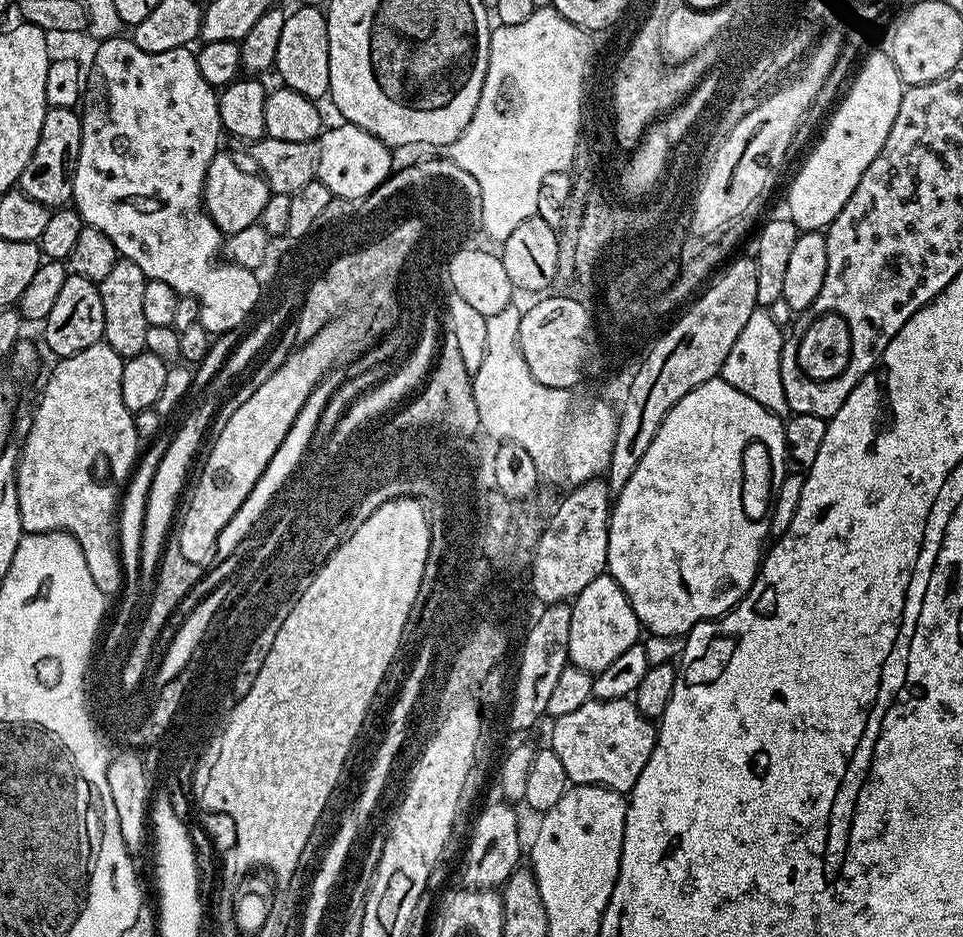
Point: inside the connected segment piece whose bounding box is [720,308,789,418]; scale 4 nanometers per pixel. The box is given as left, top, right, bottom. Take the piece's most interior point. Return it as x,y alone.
753,365

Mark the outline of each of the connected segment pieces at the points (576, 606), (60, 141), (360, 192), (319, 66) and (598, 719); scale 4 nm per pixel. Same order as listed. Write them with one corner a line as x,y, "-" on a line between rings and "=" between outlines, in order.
605,574
594,578
586,590
576,595
571,610
568,659
573,668
593,674
606,670
606,666
610,666
618,654
630,650
630,646
641,639
642,625
634,614
634,606
630,606
626,594
613,576
=
49,108
42,122
42,134
30,162
20,175
19,191
25,192
34,202
42,202
49,210
67,205
72,199
72,179
80,153
82,130
80,116
70,108
=
347,122
337,128
325,127
318,137
316,150
316,179
330,190
330,194
349,202
368,196
376,187
383,185
392,176
394,165
393,149
383,144
374,134
=
323,7
296,8
284,17
282,38
278,38
278,54
274,72
280,75
279,83
306,98
320,102
329,95
330,38
328,18
=
631,699
588,700
571,714
555,717
550,747
562,762
573,785
597,784
621,794
632,791
642,766
650,762
657,725
645,718

